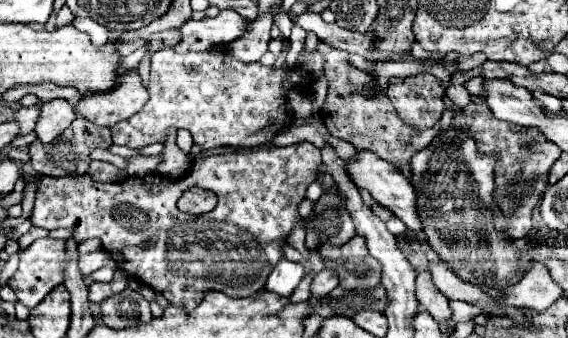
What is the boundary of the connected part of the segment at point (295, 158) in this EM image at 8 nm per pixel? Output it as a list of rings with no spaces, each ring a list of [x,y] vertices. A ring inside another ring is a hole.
[[[297,143],[289,147],[237,151],[229,155],[213,155],[193,161],[189,175],[181,179],[169,179],[159,173],[145,177],[127,177],[117,183],[99,183],[89,175],[81,177],[39,177],[35,205],[31,211],[31,225],[47,231],[61,227],[75,227],[73,239],[83,243],[87,237],[99,237],[103,249],[129,277],[135,277],[159,291],[179,309],[195,309],[205,289],[219,289],[229,297],[249,297],[257,289],[265,287],[265,281],[283,253],[273,255],[273,245],[281,249],[293,233],[299,217],[299,203],[305,199],[307,185],[319,179],[321,149],[311,143]],[[197,185],[211,189],[219,203],[211,215],[193,217],[177,209],[179,193],[187,187]]]

